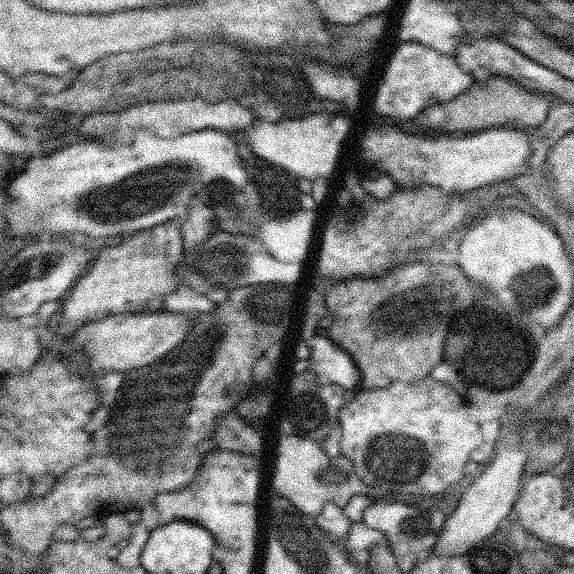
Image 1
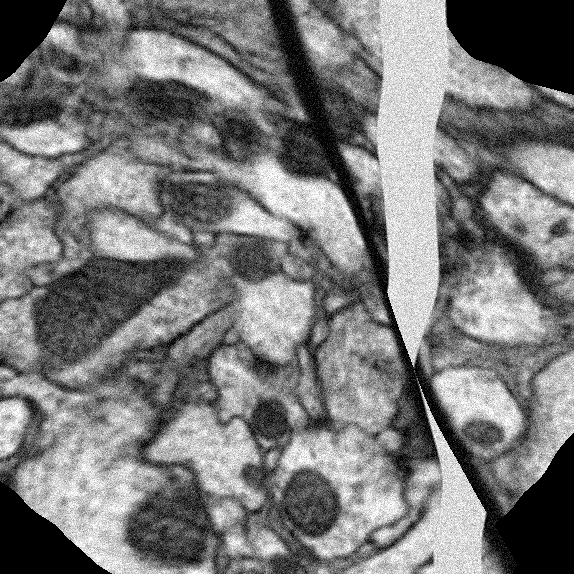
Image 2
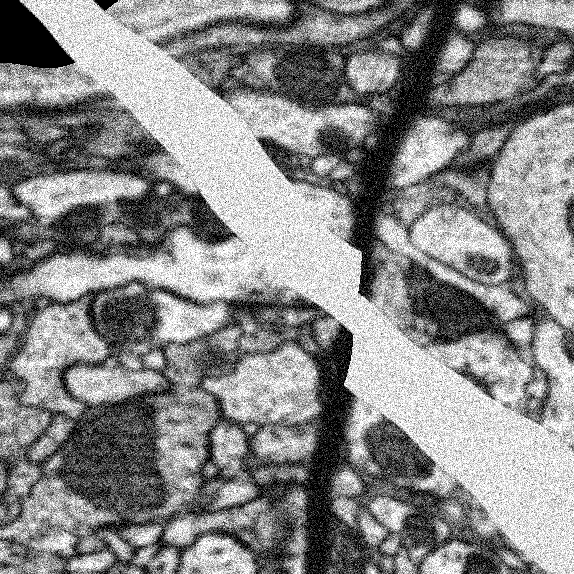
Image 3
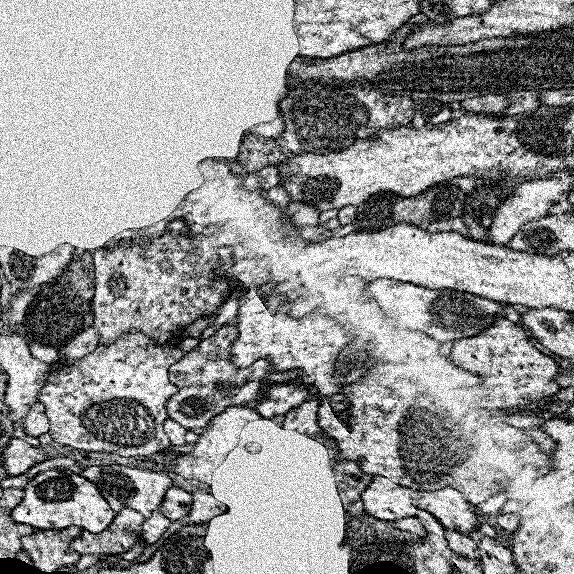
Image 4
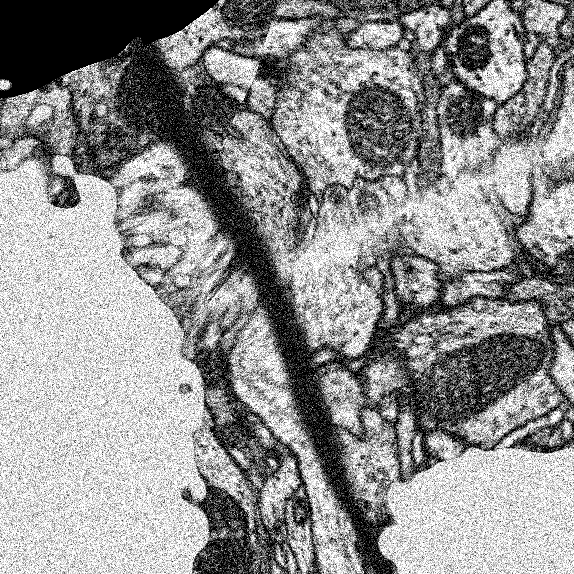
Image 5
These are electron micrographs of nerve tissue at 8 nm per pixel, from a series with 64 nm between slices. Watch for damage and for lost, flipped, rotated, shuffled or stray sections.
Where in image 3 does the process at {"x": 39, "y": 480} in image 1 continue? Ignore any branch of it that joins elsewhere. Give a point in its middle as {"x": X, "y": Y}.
{"x": 5, "y": 514}

